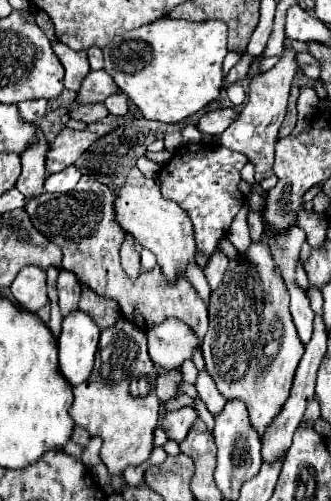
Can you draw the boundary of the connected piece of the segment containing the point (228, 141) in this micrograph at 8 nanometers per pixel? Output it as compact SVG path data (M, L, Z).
M285 47L281 59L277 61L277 65L273 69L259 73L251 79L249 103L241 109L239 117L221 135L215 137L219 141L219 145L243 153L255 165L255 181L261 181L261 179L273 175L275 143L279 139L279 129L281 129L281 123L283 123L283 117L285 117L291 81L297 73L295 55L297 55L297 51L293 51L291 47Z

